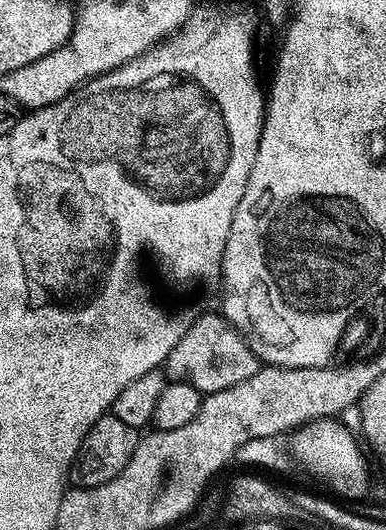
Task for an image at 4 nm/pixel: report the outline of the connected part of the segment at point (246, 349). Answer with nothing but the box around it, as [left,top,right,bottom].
[165,310,261,394]

